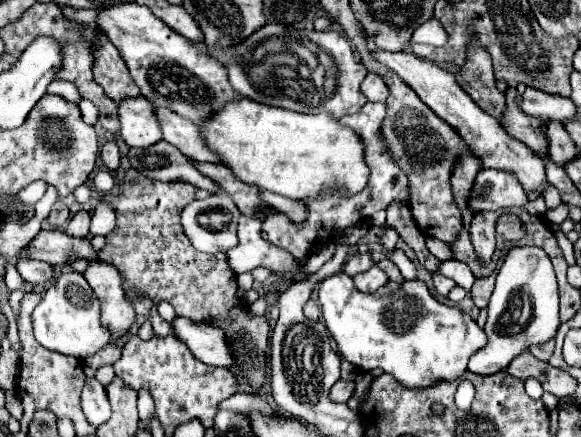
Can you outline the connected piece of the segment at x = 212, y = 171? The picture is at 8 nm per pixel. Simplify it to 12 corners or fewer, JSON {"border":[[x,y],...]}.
{"border":[[192,164],[234,200],[240,212],[270,212],[258,188],[236,180],[224,164]]}

